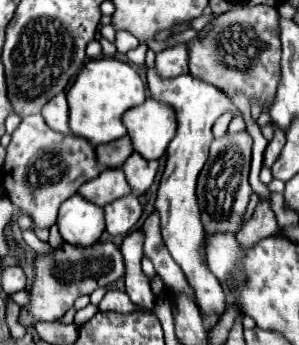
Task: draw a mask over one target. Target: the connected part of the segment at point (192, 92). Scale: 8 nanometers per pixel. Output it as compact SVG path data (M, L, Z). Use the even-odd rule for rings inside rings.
M148 69L148 89L150 95L156 101L164 101L176 109L178 117L178 133L174 141L168 147L168 159L162 173L158 197L156 197L156 209L160 213L162 223L162 237L164 243L174 257L174 261L184 267L184 273L188 277L188 283L196 289L196 301L200 301L200 309L208 309L208 313L224 313L224 293L220 293L220 281L206 269L206 265L200 259L200 247L204 241L204 227L200 221L200 209L196 203L196 179L208 161L208 149L214 141L212 137L212 125L214 121L231 111L233 117L241 114L237 107L224 97L214 85L188 75L172 77L168 81L154 75L154 69Z

